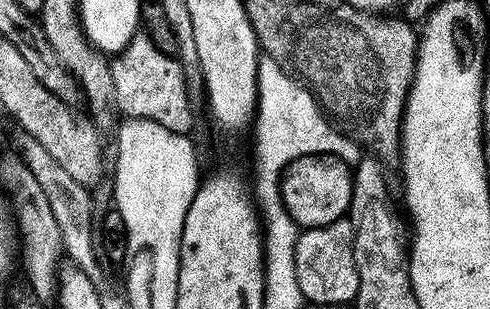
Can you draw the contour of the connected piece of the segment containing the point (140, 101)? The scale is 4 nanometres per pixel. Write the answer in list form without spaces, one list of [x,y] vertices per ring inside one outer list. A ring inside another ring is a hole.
[[[133,36],[122,55],[115,57],[111,63],[119,111],[129,119],[150,120],[174,130],[175,133],[189,133],[192,110],[184,69],[177,57],[170,54],[168,56],[152,41],[145,40],[142,36]]]

